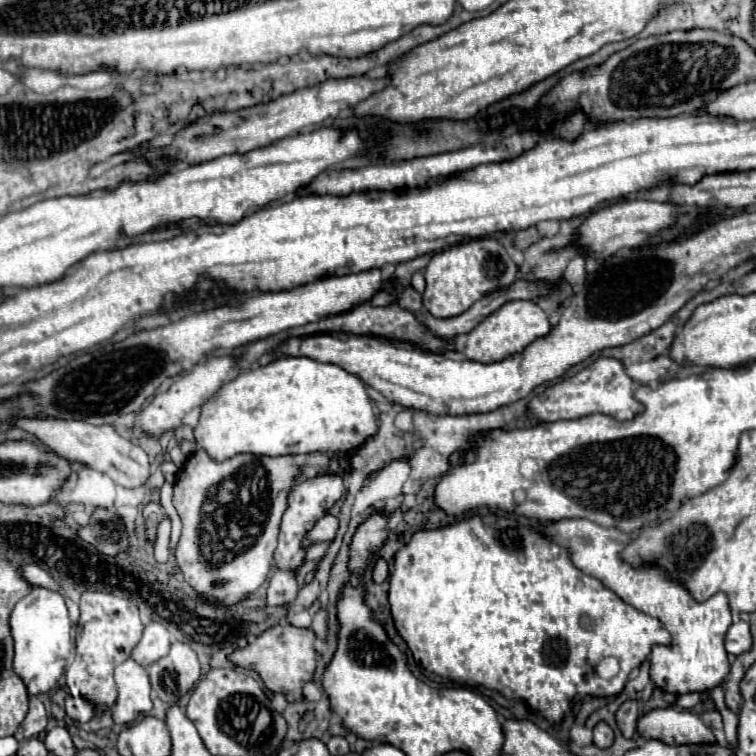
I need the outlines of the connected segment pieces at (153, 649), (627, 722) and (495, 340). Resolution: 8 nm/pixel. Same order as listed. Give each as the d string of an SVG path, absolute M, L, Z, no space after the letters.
M150 623L144 629L144 635L140 643L132 651L132 659L140 663L142 667L148 667L150 663L162 659L170 649L170 633L160 623Z
M626 701L620 705L620 709L616 713L616 723L618 723L618 727L626 739L632 739L632 735L636 733L638 717L640 717L638 701Z
M508 301L498 311L488 315L474 331L456 335L452 339L454 351L462 353L466 359L474 359L480 363L496 363L510 355L522 353L534 339L550 333L548 315L534 301Z

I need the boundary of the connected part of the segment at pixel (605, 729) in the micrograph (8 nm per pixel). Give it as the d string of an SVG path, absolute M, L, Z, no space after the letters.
M600 721L600 723L594 727L594 745L606 749L606 747L610 747L612 743L614 743L614 733L612 733L612 729L610 729L604 721Z

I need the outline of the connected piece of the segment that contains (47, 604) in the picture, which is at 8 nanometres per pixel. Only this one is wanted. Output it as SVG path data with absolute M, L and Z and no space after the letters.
M34 587L24 599L20 599L10 615L10 627L14 637L14 673L26 683L30 695L50 693L62 671L70 653L74 649L74 641L70 635L72 623L68 617L68 607L64 597L56 591L48 591L44 587Z

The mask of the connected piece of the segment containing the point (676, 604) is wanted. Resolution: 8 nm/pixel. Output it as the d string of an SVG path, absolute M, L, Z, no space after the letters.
M560 519L550 525L542 525L540 531L546 531L554 543L562 543L570 551L572 563L600 579L610 591L614 591L622 601L630 603L634 609L656 617L672 635L672 645L656 645L650 653L650 679L656 687L666 693L708 693L714 687L722 685L724 677L730 671L728 653L724 649L724 637L732 625L732 615L728 607L728 597L716 593L704 603L698 603L690 593L680 585L670 581L664 569L658 565L632 569L620 559L620 551L626 543L632 541L632 535L618 531L616 527L600 527L588 519Z

